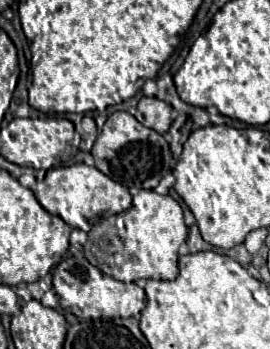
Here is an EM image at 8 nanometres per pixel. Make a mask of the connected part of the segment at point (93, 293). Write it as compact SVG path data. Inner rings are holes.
M68 257L60 261L52 275L54 291L60 299L60 307L80 319L114 319L115 317L136 317L146 307L146 293L136 283L122 283L100 269L90 265L84 257Z

